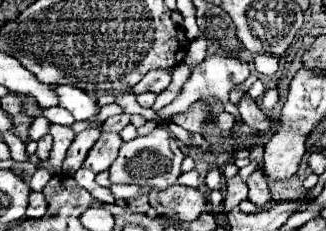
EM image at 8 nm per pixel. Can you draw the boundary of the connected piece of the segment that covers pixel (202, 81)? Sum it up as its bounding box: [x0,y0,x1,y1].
[138,54,250,136]

